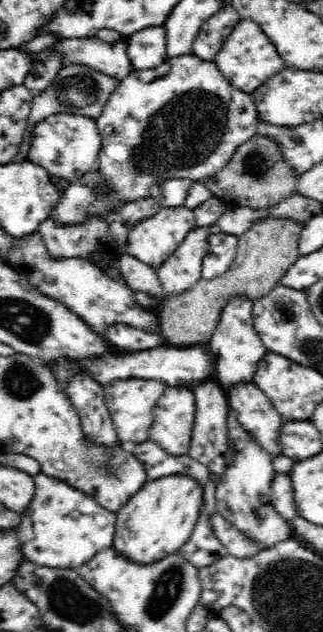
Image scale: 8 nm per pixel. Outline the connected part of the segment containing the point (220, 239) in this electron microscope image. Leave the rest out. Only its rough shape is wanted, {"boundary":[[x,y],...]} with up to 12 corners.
{"boundary":[[211,231],[201,278],[222,276],[237,253],[237,236]]}

